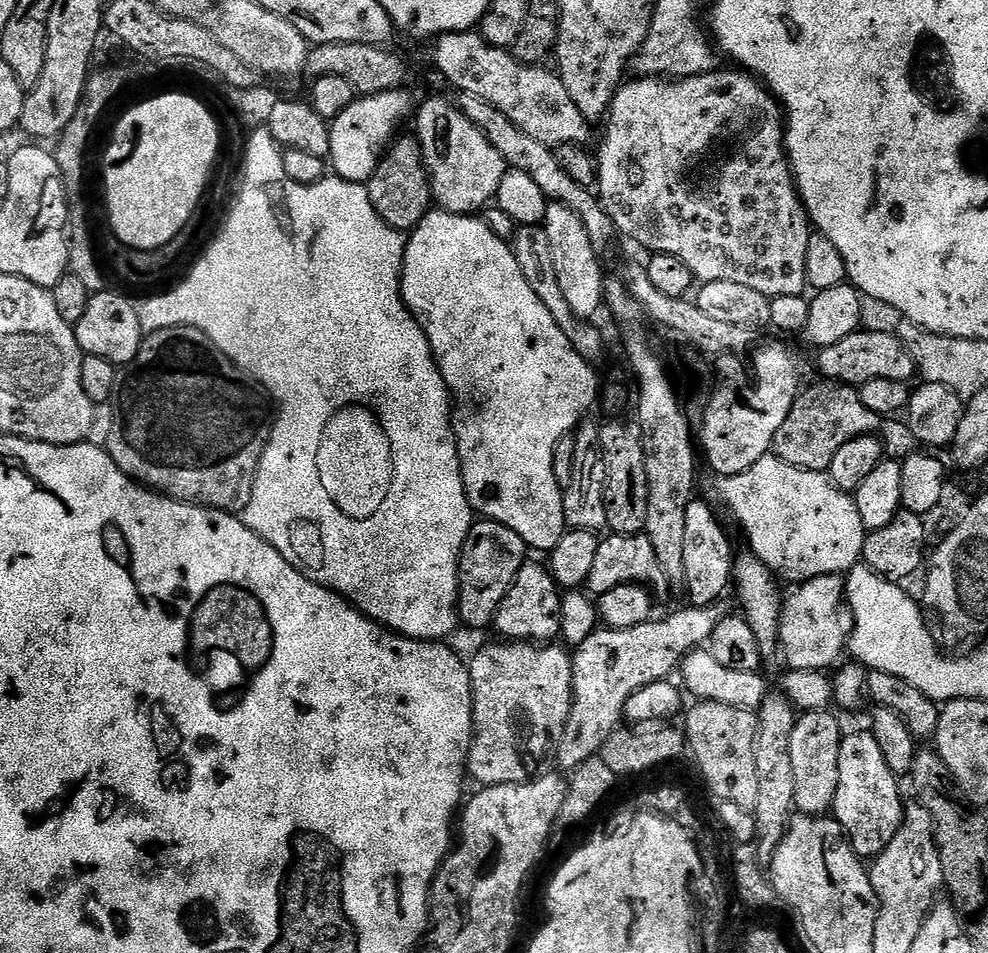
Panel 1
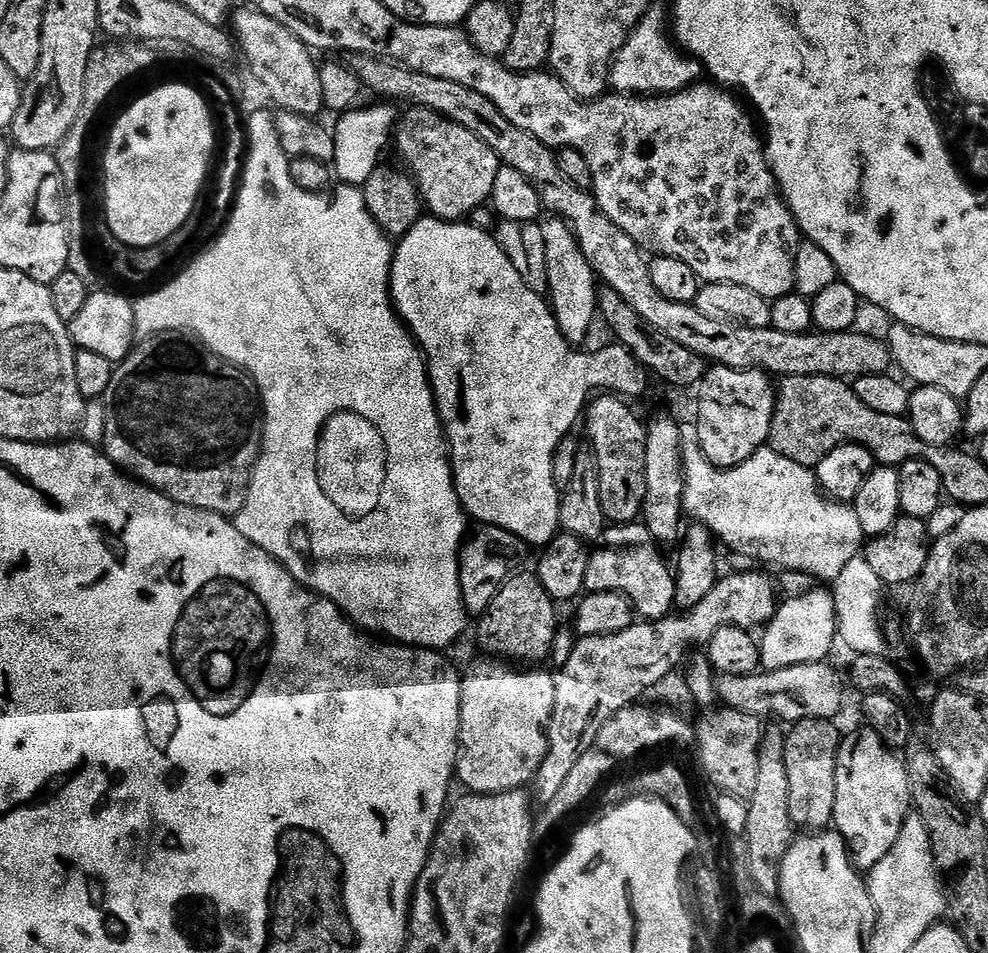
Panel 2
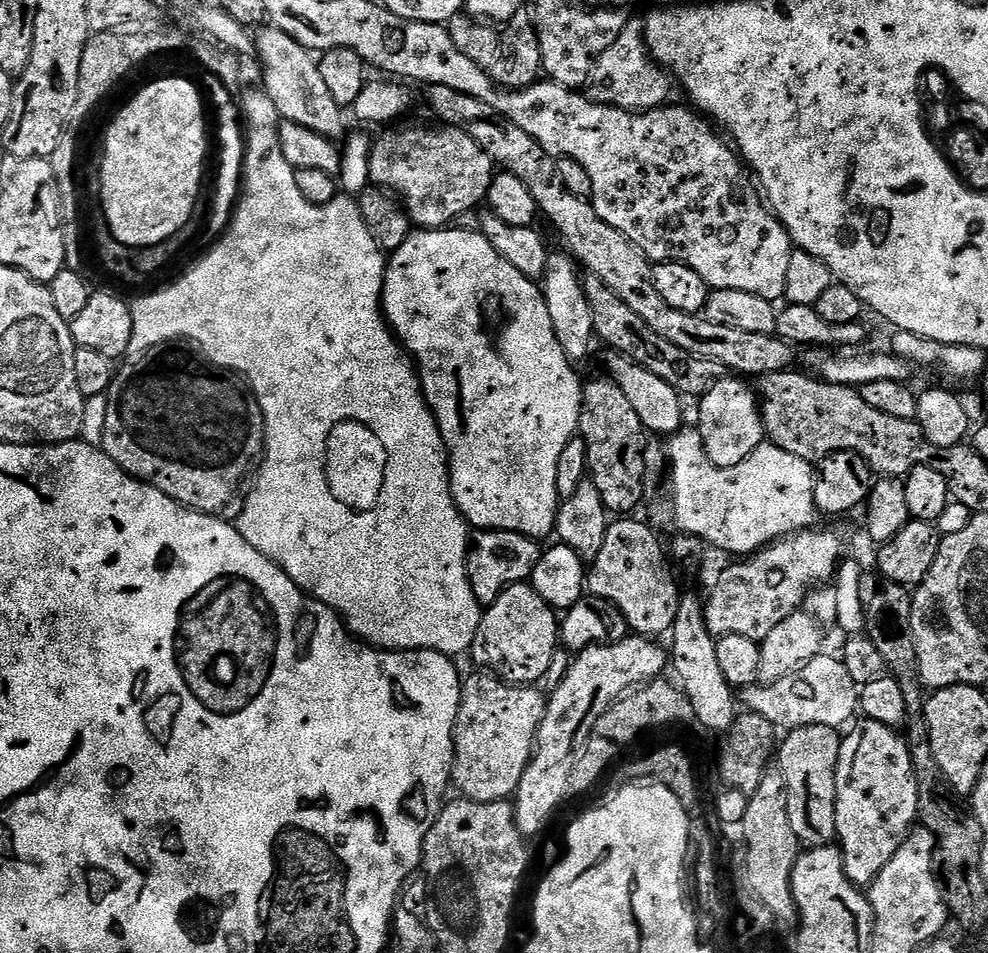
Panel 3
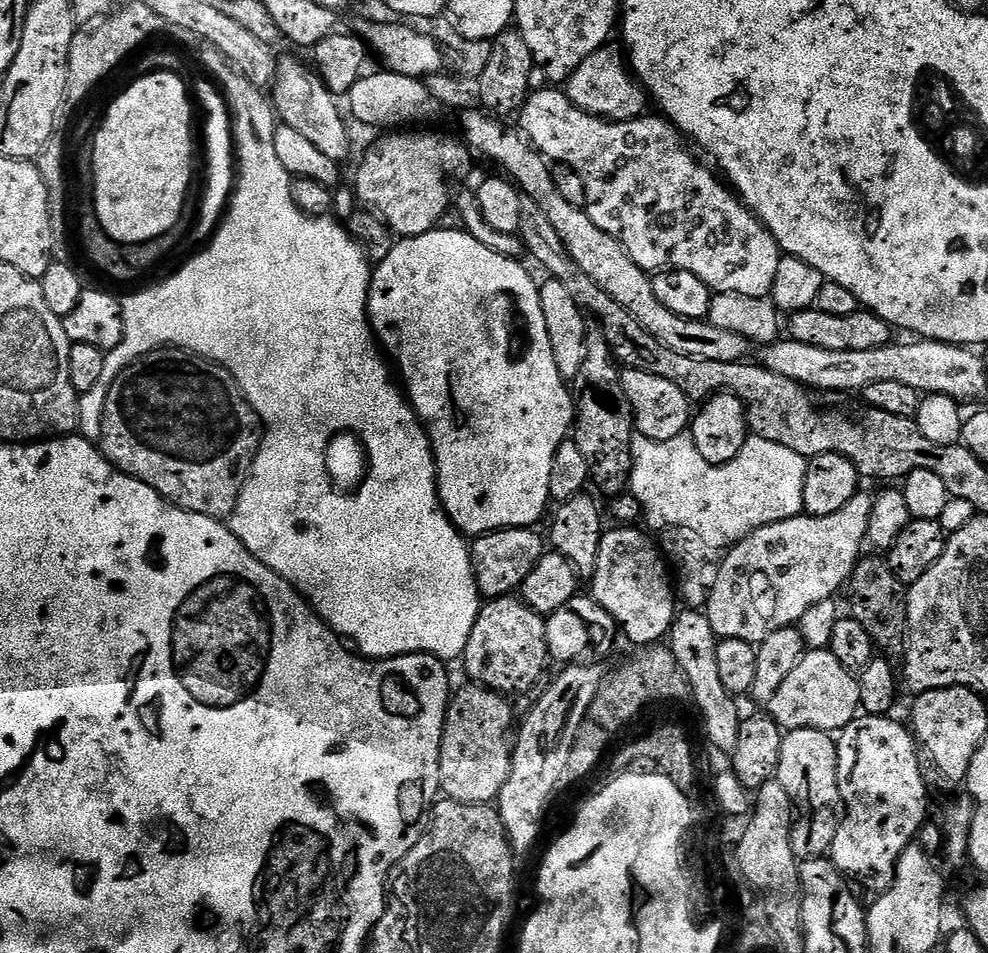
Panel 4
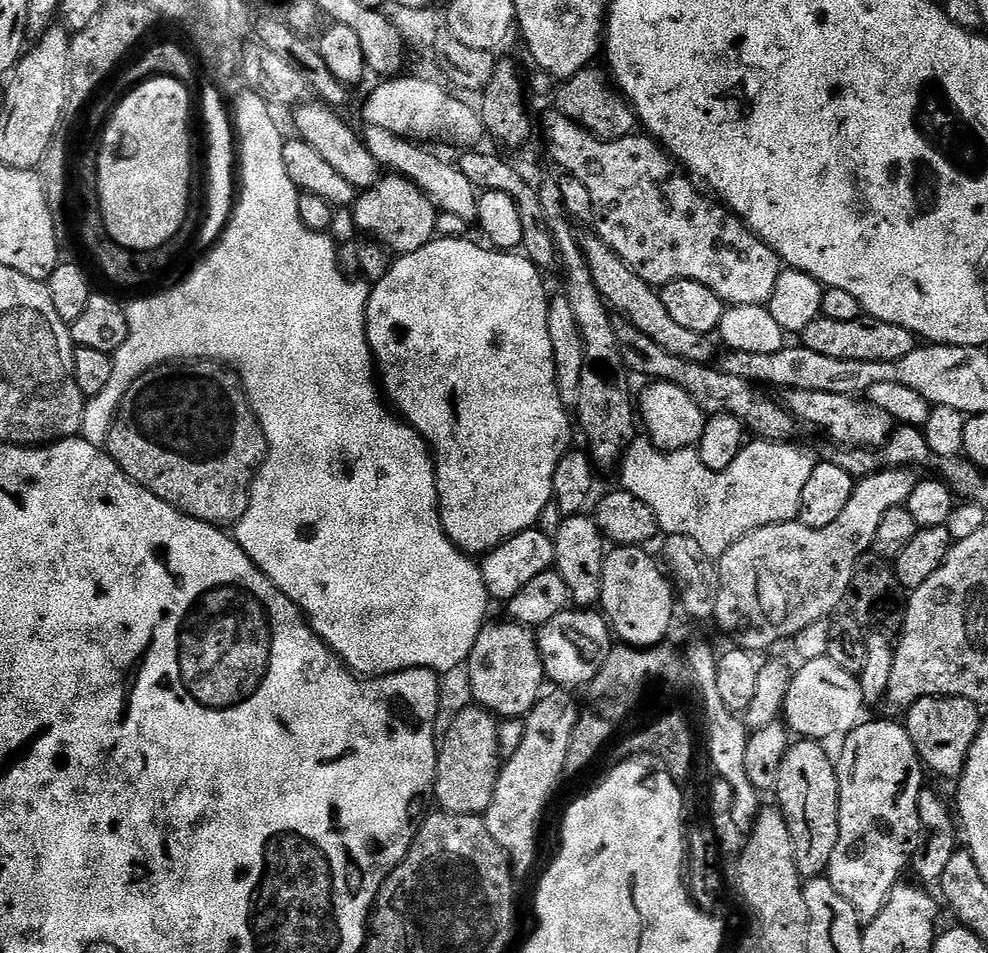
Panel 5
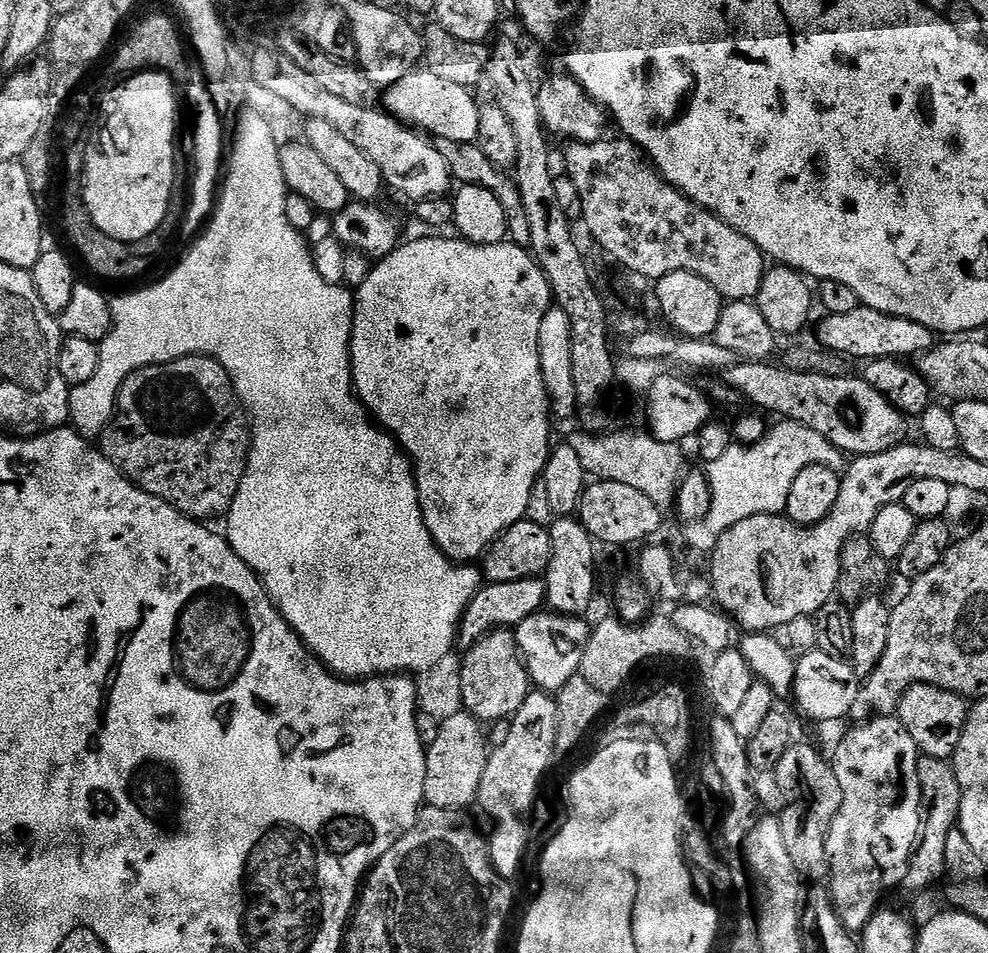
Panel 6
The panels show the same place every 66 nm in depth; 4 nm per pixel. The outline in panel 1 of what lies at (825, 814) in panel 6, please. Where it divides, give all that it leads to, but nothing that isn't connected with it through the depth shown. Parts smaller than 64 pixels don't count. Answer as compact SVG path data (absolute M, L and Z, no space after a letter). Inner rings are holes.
M831 711L806 712L796 717L794 734L790 734L790 763L794 773L794 808L806 816L832 812L838 794L838 754L842 731Z

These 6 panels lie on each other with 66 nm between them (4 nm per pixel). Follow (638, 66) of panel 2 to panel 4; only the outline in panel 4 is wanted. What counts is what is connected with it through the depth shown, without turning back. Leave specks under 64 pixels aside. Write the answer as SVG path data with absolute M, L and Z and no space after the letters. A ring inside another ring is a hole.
M605 46L590 54L590 58L586 58L586 62L582 62L582 66L568 77L566 91L574 106L592 116L601 116L606 121L636 120L645 115L647 108L644 107L649 107L650 100L643 84L630 71L625 53L619 47L612 47Z

